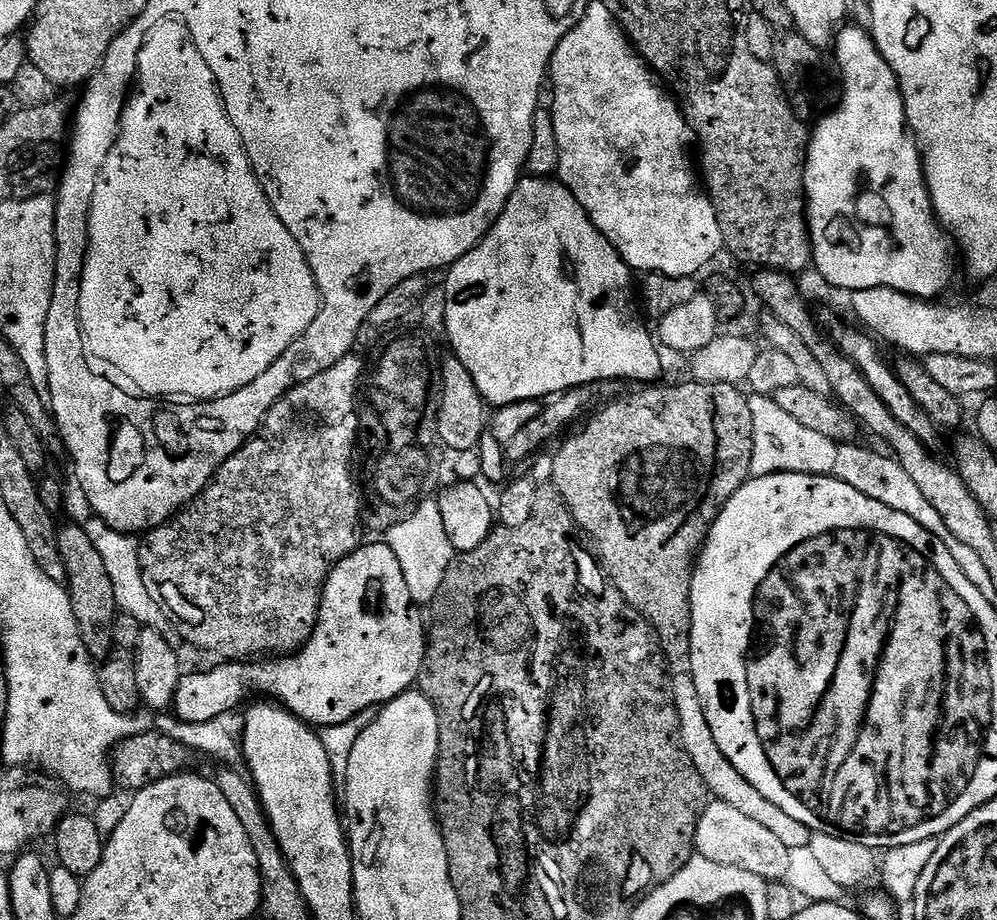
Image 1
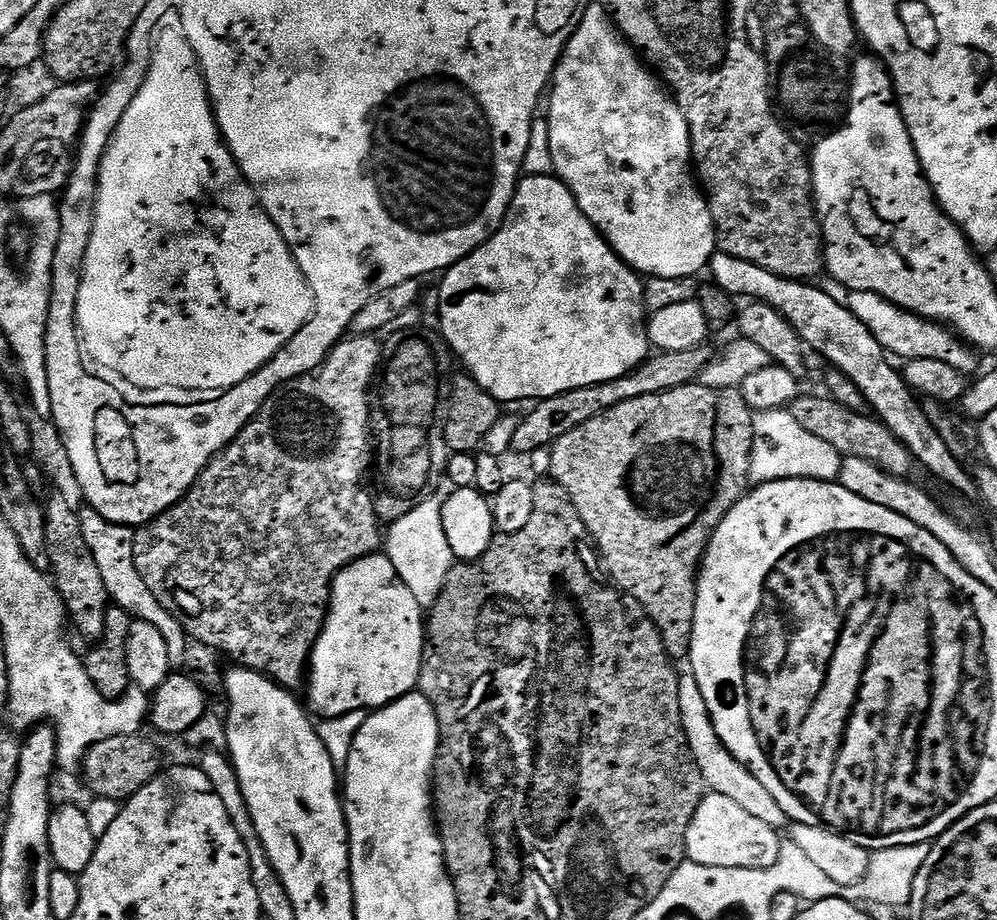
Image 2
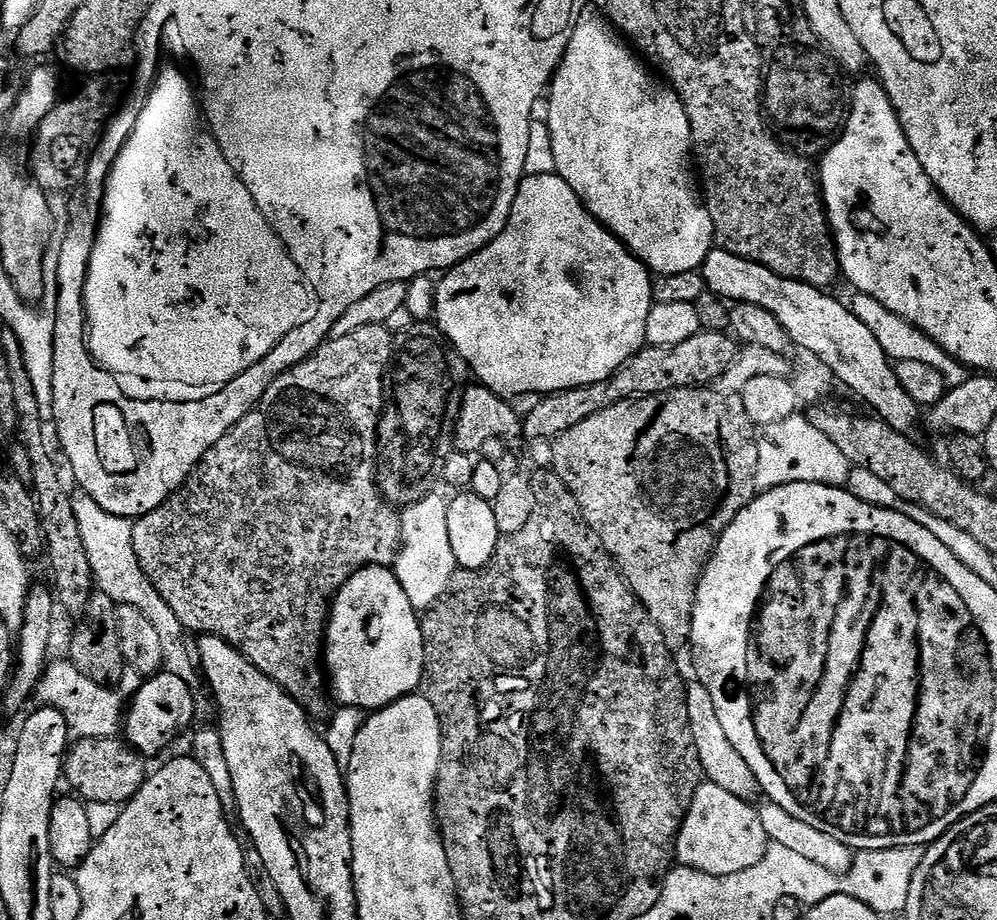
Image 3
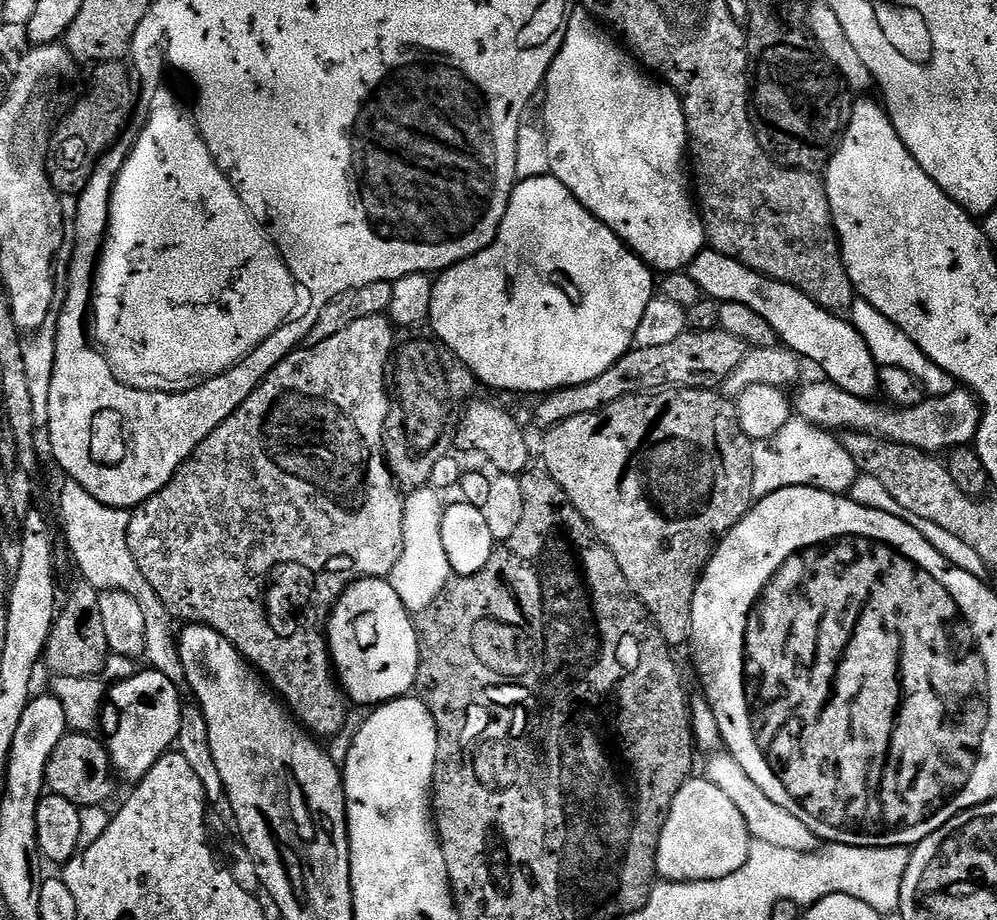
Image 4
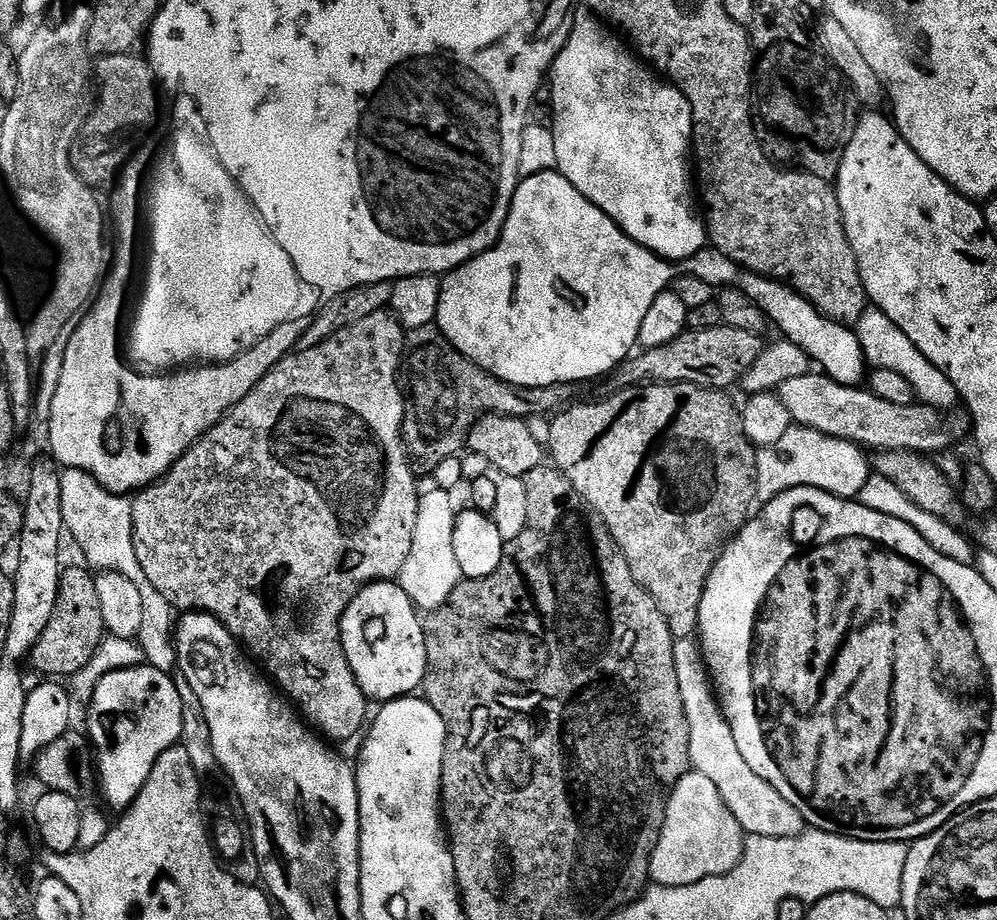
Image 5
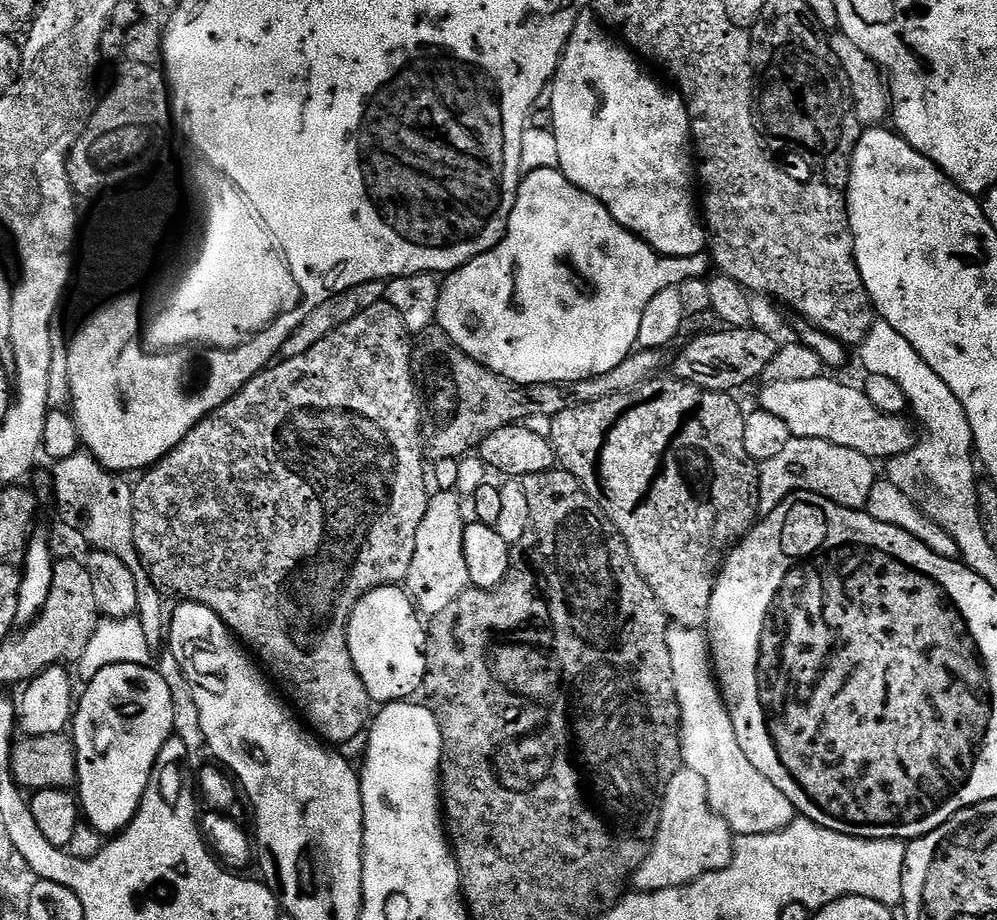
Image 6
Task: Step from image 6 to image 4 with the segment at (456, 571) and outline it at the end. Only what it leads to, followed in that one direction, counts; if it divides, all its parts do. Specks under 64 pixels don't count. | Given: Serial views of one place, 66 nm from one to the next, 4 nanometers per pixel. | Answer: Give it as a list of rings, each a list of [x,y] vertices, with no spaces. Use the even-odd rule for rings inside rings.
[[[425,486],[415,489],[406,500],[404,554],[398,566],[394,566],[390,579],[394,590],[413,614],[423,614],[444,593],[454,576],[444,538],[446,504],[440,497],[436,488]]]

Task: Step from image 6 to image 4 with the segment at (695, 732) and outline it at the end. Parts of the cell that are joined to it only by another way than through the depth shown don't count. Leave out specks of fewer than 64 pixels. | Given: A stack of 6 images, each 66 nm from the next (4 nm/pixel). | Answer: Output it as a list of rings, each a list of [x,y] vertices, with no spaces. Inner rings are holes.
[[[731,754],[716,756],[708,764],[707,779],[714,781],[726,794],[730,794],[730,800],[734,802],[748,822],[748,828],[752,831],[752,837],[760,844],[770,846],[782,846],[788,850],[799,852],[815,852],[818,848],[818,837],[802,822],[799,814],[792,808],[784,808],[778,802],[774,802],[741,766],[736,757]]]

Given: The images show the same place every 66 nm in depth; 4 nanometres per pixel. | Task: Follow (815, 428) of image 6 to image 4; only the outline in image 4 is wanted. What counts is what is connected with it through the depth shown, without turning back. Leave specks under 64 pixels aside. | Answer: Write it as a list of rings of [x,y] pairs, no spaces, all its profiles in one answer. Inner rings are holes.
[[[831,382],[823,383],[805,383],[799,389],[800,397],[795,397],[794,408],[799,419],[809,420],[811,424],[817,424],[825,430],[840,428],[839,430],[853,432],[871,432],[872,435],[881,436],[884,440],[914,446],[923,452],[944,454],[951,449],[971,445],[980,429],[981,401],[974,391],[964,386],[957,387],[957,392],[945,391],[943,394],[926,398],[918,406],[902,408],[888,402],[875,404],[875,399],[855,396]]]

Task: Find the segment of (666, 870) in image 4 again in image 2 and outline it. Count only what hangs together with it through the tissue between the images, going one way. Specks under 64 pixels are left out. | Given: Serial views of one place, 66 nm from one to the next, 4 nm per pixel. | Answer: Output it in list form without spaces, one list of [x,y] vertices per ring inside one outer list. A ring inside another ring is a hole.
[[[717,792],[705,795],[704,800],[698,806],[694,818],[690,822],[690,830],[686,830],[686,856],[691,863],[698,866],[722,866],[723,868],[774,868],[781,862],[780,860],[780,836],[777,829],[766,826],[766,822],[761,822],[758,818],[753,818],[747,810],[742,810],[742,806],[737,806],[731,798],[722,798],[722,794]]]

